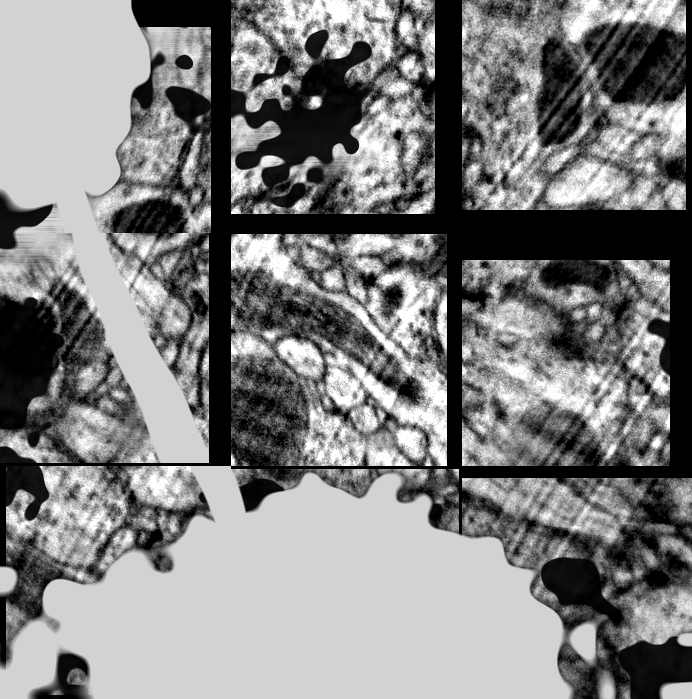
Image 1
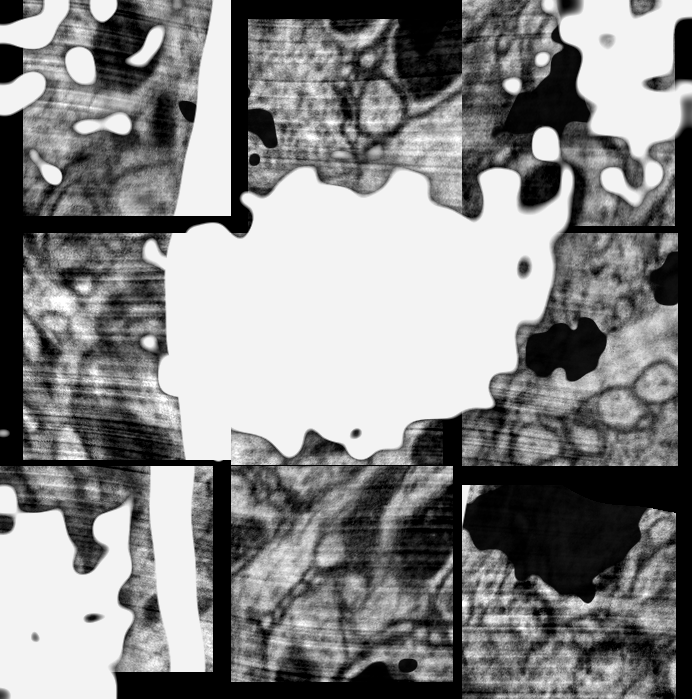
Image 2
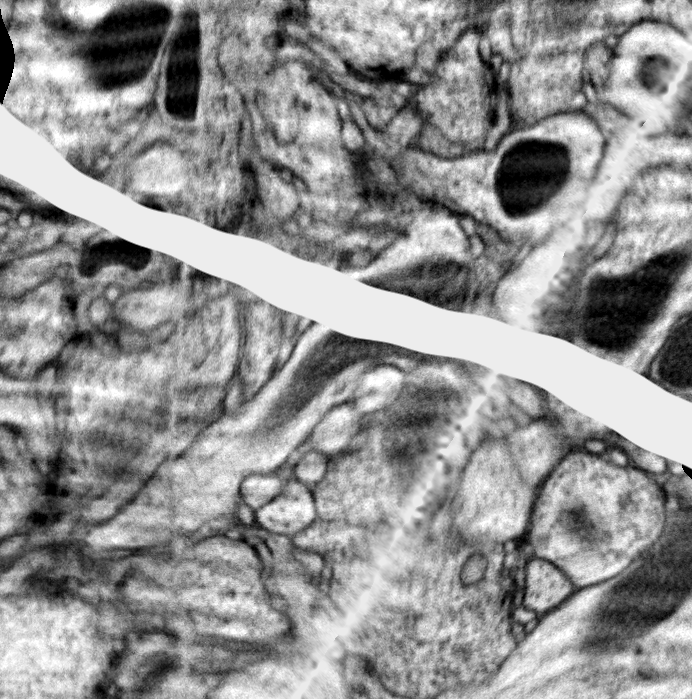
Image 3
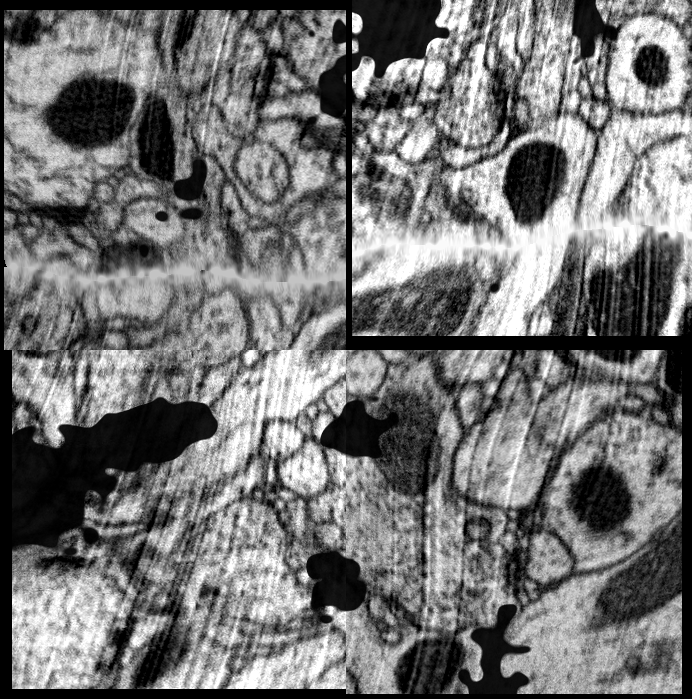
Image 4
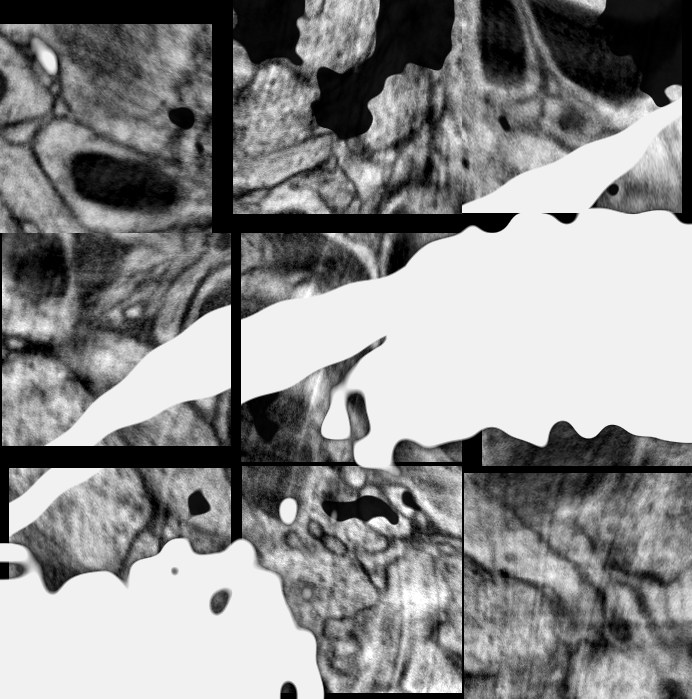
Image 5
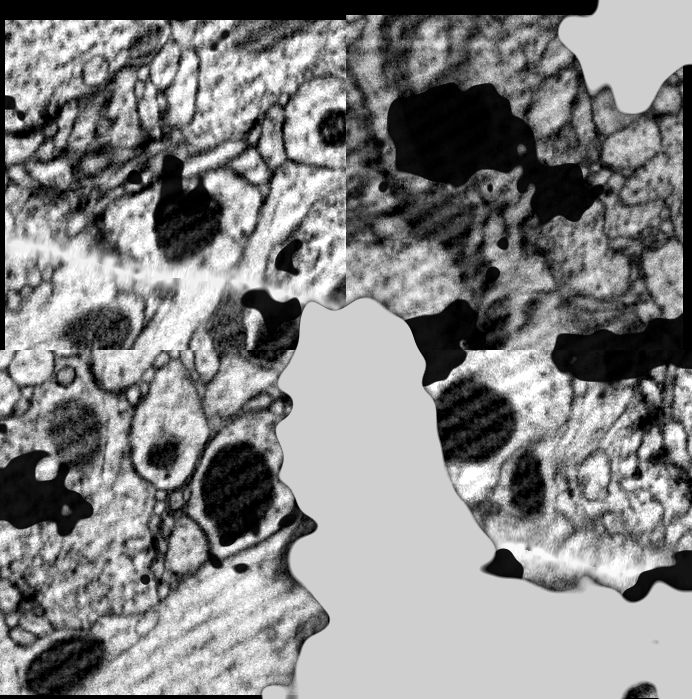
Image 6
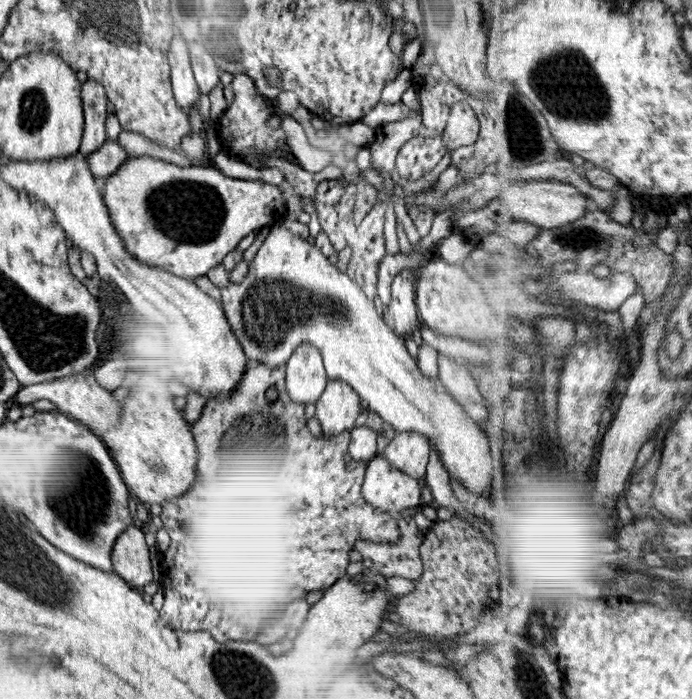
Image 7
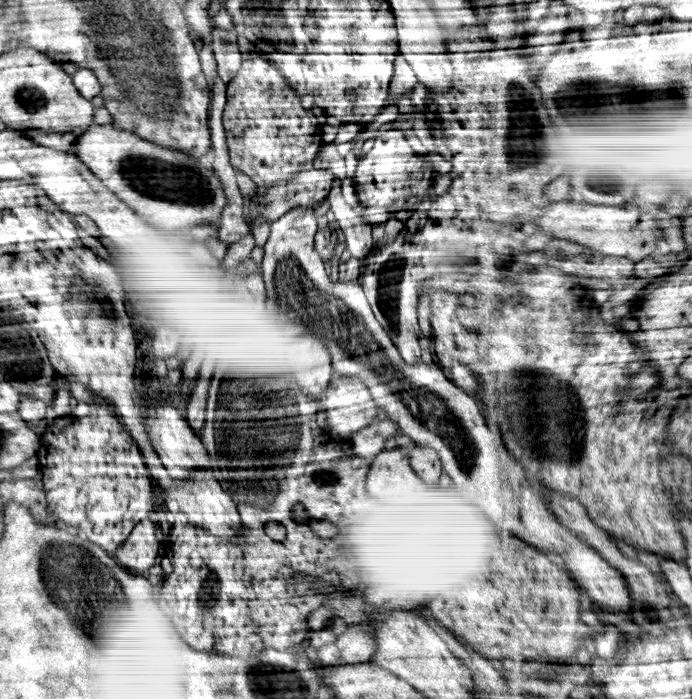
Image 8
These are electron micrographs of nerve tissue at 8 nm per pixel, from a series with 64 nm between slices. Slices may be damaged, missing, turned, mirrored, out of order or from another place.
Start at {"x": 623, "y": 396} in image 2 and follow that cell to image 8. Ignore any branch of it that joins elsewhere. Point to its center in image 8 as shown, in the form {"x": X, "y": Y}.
{"x": 350, "y": 408}

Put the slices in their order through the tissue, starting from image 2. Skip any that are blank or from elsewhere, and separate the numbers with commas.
2, 6, 7, 4, 3, 1, 5, 8

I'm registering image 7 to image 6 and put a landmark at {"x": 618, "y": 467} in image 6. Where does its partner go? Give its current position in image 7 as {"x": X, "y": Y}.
{"x": 438, "y": 117}

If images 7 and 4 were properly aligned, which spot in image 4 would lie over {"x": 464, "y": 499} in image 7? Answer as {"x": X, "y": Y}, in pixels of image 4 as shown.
{"x": 236, "y": 476}

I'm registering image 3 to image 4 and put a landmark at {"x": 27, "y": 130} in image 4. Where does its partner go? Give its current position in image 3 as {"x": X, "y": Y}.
{"x": 71, "y": 63}

